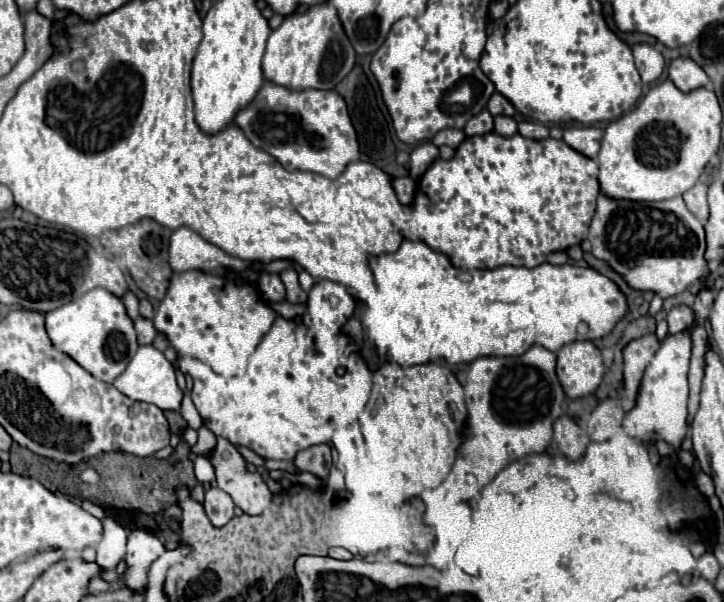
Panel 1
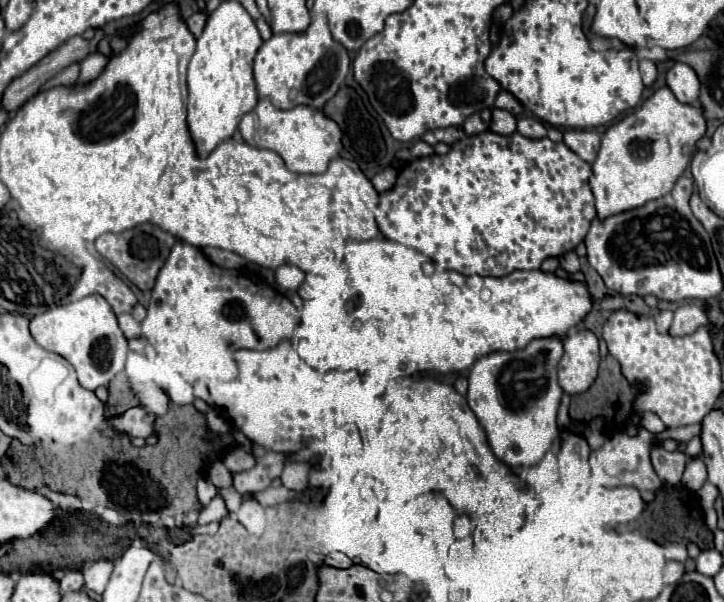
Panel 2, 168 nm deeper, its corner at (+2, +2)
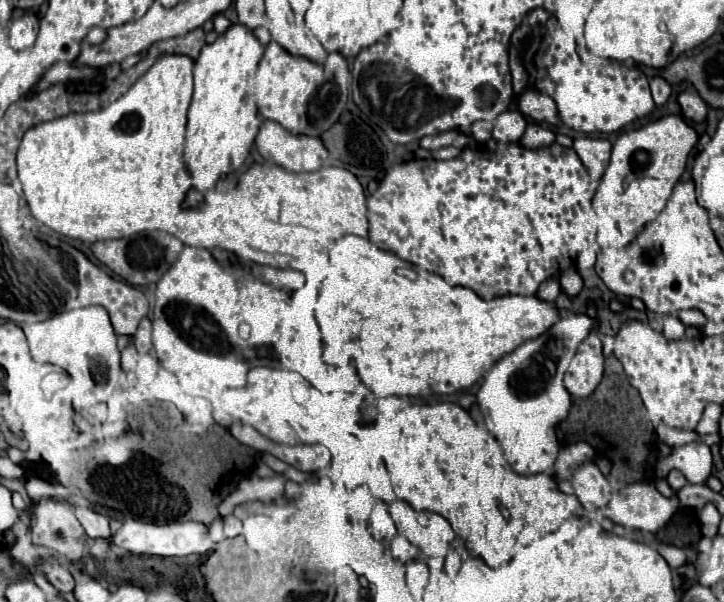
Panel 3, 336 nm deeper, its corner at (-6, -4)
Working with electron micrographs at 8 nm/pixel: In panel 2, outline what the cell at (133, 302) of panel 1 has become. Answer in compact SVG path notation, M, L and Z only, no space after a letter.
M120 314L118 316L118 324L120 324L120 328L122 328L126 338L140 336L140 324L132 318L132 314Z

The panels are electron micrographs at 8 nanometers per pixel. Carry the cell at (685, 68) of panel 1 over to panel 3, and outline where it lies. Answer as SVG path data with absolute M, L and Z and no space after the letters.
M682 92L678 96L678 102L680 102L682 112L684 112L684 116L688 120L692 120L696 124L704 122L704 118L706 118L706 104L704 104L704 100L700 96L690 94L690 92Z

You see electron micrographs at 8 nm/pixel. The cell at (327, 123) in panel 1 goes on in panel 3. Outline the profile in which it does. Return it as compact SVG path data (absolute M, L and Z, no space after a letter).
M270 120L258 132L256 150L266 162L288 172L316 172L328 158L328 150L320 138L294 136Z

